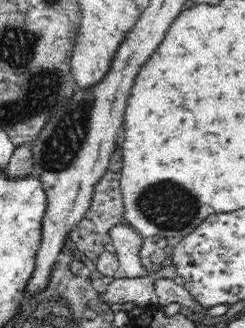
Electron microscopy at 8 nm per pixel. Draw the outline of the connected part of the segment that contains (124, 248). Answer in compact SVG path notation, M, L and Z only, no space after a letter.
M118 223L108 229L110 245L114 247L120 265L120 276L133 279L133 277L147 277L147 270L141 262L146 260L141 252L141 245L145 241L130 225Z

